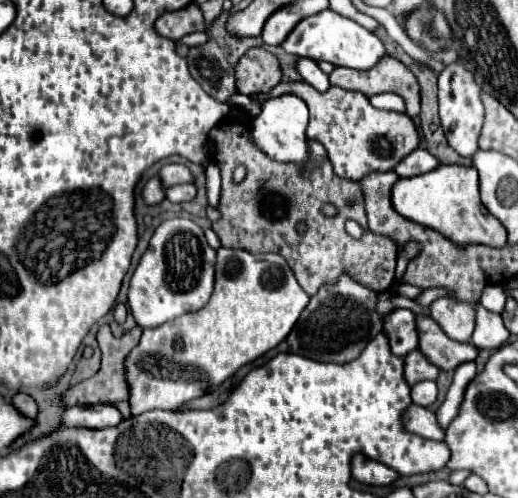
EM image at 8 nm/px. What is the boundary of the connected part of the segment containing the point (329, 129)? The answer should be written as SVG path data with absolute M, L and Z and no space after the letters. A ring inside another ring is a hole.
M278 83L266 95L254 95L260 103L266 99L294 93L306 101L309 109L309 123L306 129L308 139L320 141L334 165L334 173L344 179L360 181L364 175L374 171L390 171L406 155L410 155L418 143L418 129L406 113L382 111L370 105L368 97L358 91L346 91L342 87L330 87L326 93L316 91L308 83Z

